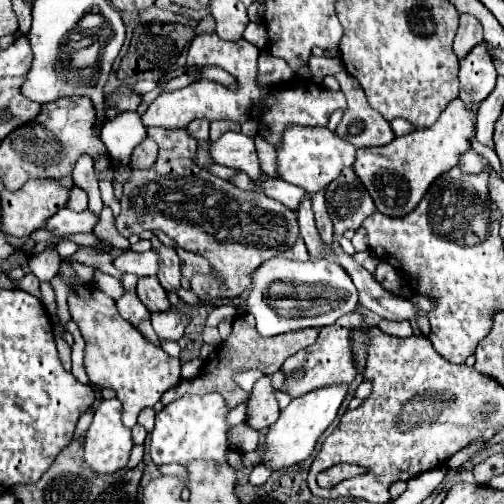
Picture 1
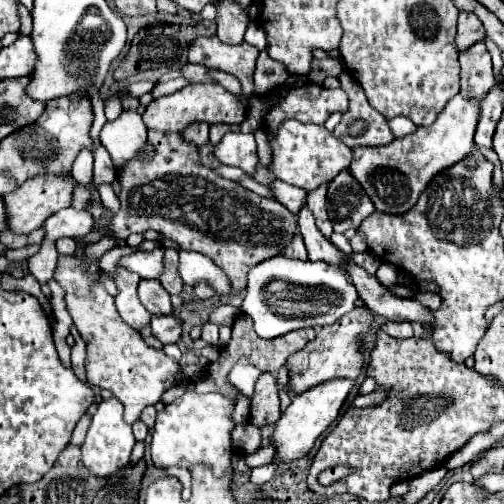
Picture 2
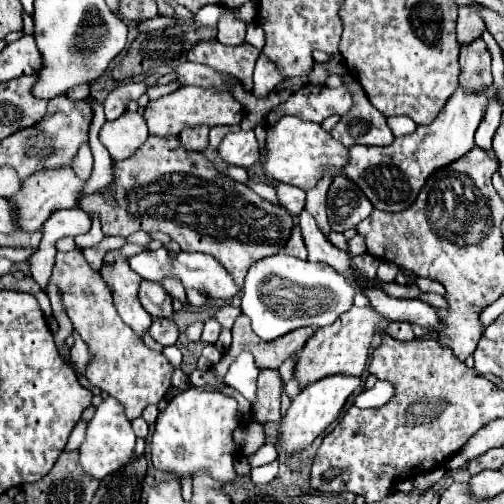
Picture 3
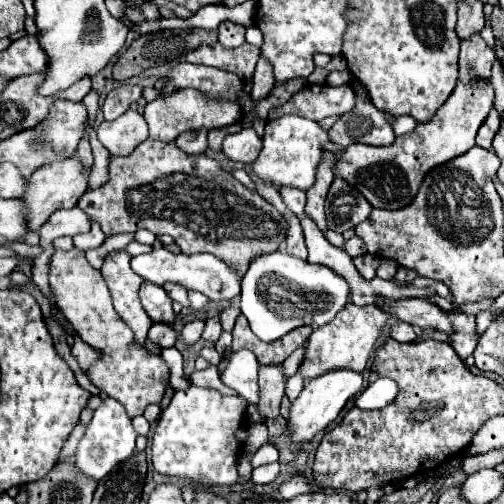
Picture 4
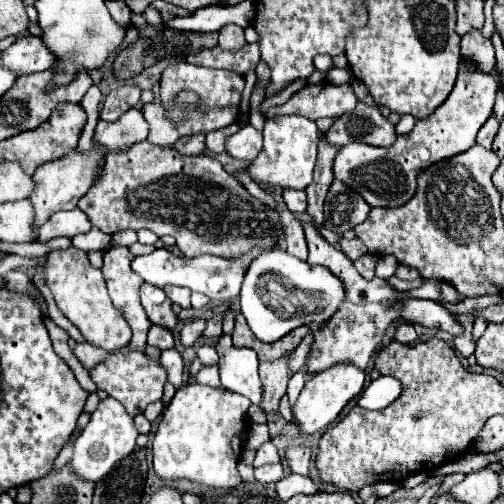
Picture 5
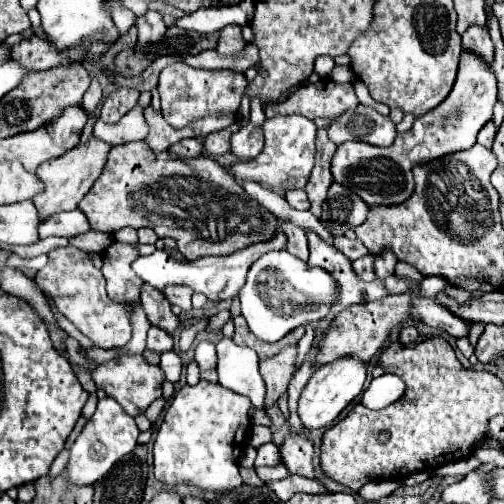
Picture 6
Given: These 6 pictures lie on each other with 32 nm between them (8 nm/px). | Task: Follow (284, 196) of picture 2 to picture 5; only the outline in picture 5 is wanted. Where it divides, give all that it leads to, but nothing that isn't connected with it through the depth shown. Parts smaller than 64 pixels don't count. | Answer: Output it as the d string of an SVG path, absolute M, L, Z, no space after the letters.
M284 190L282 194L288 210L292 212L304 212L306 210L306 192L304 190Z

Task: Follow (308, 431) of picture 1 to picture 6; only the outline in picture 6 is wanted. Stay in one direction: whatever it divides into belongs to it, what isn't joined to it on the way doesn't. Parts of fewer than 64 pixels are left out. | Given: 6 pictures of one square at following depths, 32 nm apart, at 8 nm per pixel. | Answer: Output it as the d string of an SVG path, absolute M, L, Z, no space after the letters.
M340 356L338 360L332 360L316 370L316 376L308 382L304 388L300 402L298 402L298 416L306 430L318 430L330 426L338 414L362 392L364 382L366 382L366 370L368 364L358 360L356 356Z

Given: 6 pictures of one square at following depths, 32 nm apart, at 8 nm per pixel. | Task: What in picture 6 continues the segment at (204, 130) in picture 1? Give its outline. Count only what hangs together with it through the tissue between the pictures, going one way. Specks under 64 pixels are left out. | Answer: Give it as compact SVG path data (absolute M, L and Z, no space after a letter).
M186 138L168 148L170 154L176 154L180 158L196 158L202 154L202 138Z

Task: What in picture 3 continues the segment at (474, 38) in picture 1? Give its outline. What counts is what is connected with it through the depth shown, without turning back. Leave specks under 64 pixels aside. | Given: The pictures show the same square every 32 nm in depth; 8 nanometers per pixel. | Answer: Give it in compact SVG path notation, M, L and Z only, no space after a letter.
M460 6L458 10L458 26L456 26L456 34L458 34L458 42L466 44L468 40L480 36L486 30L484 20L480 16L480 6Z

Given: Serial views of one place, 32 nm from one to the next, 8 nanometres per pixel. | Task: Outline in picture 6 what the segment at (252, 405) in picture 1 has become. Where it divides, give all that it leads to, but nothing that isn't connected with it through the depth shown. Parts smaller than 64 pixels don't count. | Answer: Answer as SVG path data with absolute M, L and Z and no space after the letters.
M284 346L276 356L260 360L260 374L266 382L266 408L276 404L280 394L286 392L288 382L296 372L298 346Z

